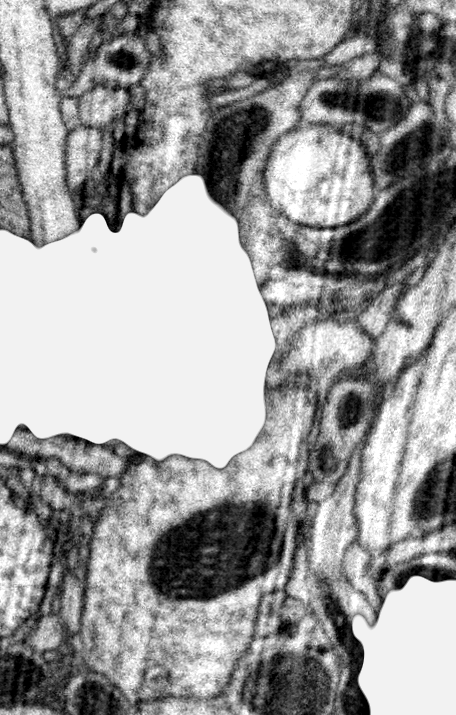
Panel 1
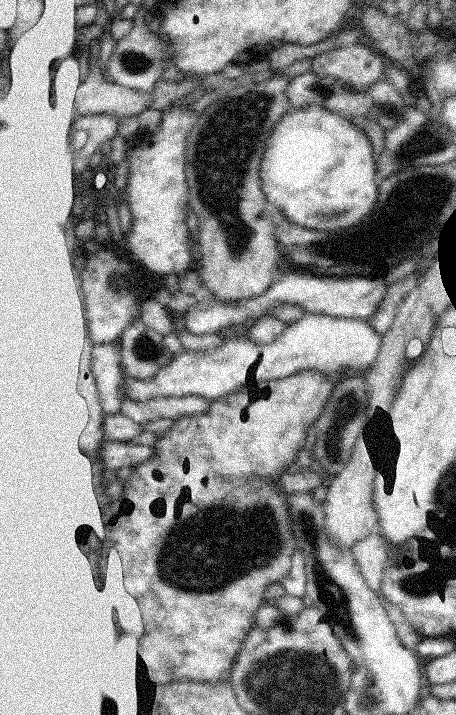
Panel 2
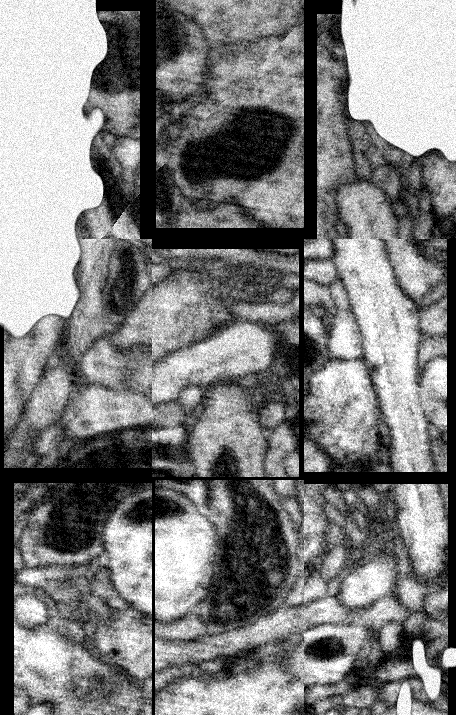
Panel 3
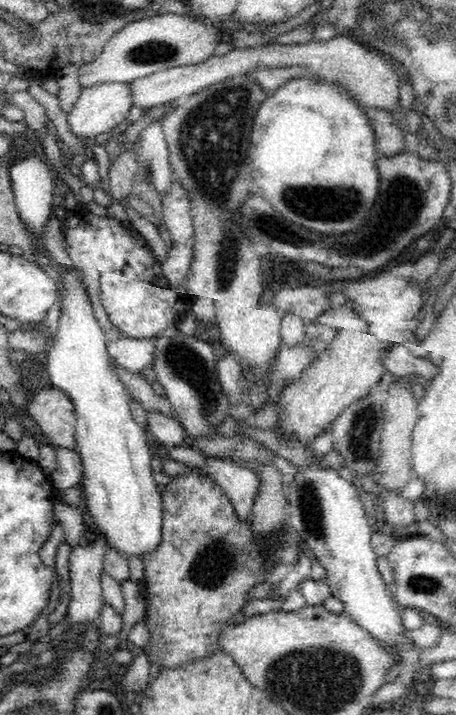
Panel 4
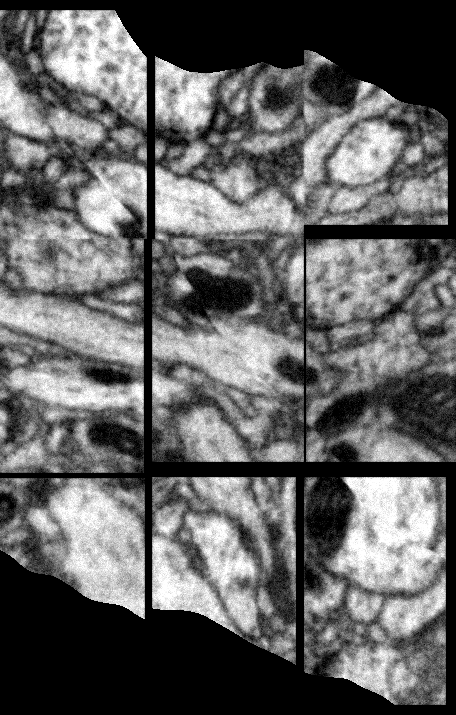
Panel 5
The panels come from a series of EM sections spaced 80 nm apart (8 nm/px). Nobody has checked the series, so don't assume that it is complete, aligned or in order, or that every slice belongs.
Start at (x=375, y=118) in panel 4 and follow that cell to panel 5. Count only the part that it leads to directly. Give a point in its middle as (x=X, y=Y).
(x=364, y=606)

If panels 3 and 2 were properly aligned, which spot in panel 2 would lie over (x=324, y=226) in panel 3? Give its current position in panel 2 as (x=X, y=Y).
(x=143, y=491)

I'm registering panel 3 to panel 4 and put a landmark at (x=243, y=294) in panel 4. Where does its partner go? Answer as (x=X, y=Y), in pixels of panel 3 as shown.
(x=210, y=425)

